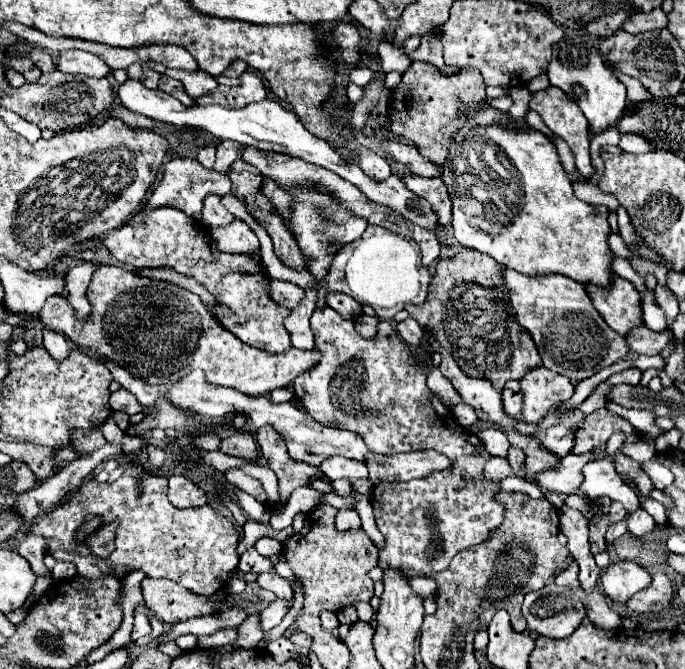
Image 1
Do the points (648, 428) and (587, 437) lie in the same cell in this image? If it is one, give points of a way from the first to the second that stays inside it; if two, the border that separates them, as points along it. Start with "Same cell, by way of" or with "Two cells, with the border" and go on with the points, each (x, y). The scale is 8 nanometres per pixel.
Two cells, with the border (605, 407), (612, 414), (628, 420), (640, 434), (643, 434), (643, 437)

